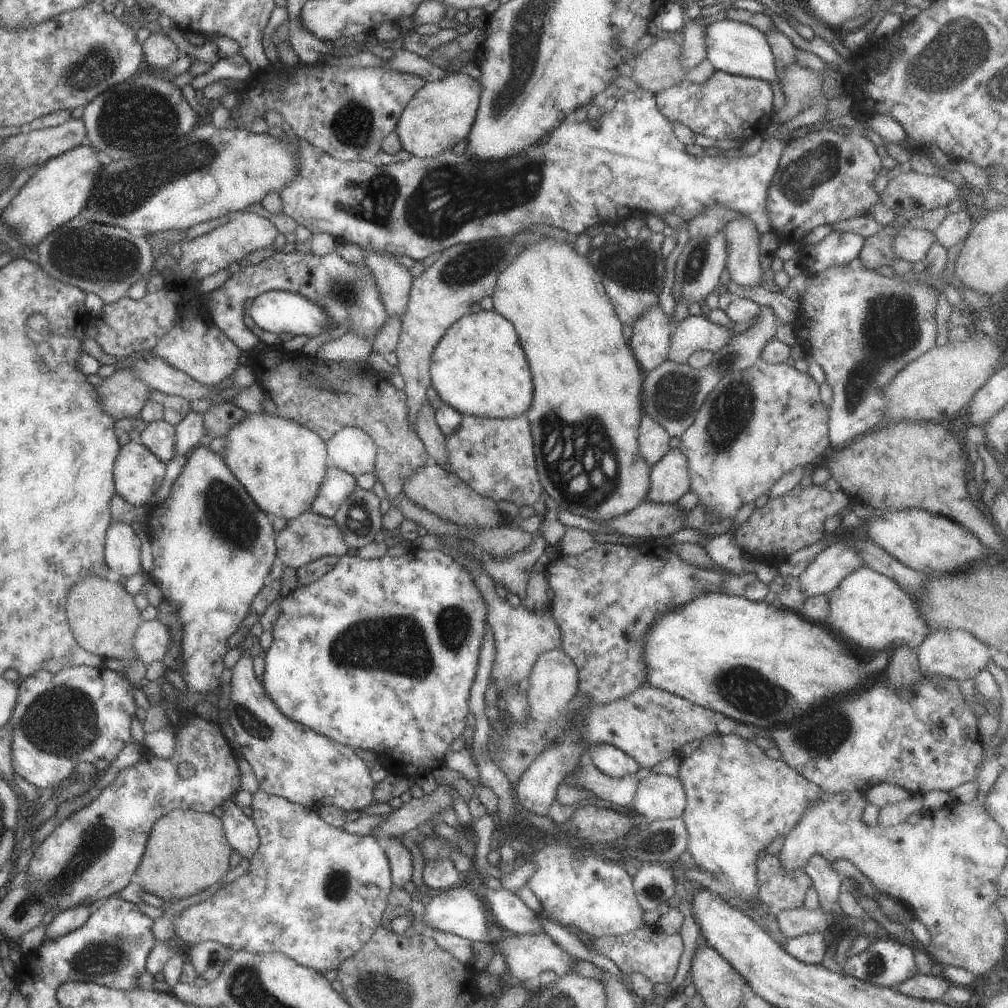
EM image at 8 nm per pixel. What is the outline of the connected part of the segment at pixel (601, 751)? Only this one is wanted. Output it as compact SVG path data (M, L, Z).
M610 744L592 746L589 753L590 762L609 777L622 778L634 775L641 766L628 753Z

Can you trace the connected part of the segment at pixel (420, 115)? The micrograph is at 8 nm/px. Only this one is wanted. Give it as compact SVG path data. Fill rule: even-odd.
M466 71L448 73L440 80L427 82L412 96L412 100L402 110L395 132L402 149L411 155L432 158L450 150L467 138L480 102L479 80L472 78Z

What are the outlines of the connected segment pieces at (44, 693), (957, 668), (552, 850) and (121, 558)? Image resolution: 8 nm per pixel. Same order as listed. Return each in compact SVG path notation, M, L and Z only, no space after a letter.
M64 666L56 674L38 670L36 674L27 676L19 685L16 706L7 722L12 732L11 763L14 772L44 791L46 788L62 785L68 778L76 775L75 769L80 762L94 764L100 758L116 760L130 741L133 716L140 712L134 698L135 691L136 686L126 674L106 666Z
M937 628L930 636L925 636L921 643L916 644L918 649L918 662L921 670L933 674L949 677L954 680L972 680L984 668L988 668L994 651L989 645L980 642L974 634L960 629Z
M553 839L538 848L530 858L536 870L527 886L540 901L542 910L571 932L584 932L593 938L620 936L641 927L645 910L636 900L633 878L626 867L589 851L574 858L575 850L573 845Z
M113 520L106 530L104 537L104 562L109 570L113 573L113 576L136 576L138 572L142 571L142 564L140 564L140 547L141 540L137 535L138 531L133 526L128 526L124 522L116 522Z

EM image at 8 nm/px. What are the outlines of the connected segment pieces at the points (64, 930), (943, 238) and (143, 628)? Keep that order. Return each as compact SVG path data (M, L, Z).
M78 904L78 906L72 906L68 910L63 910L46 926L46 932L42 942L54 940L54 938L60 938L60 936L78 930L97 907L98 905L93 904L88 904L88 906L86 904L84 906Z
M964 207L958 212L948 213L938 228L933 230L936 241L945 249L954 248L959 243L966 242L973 227L972 221L969 212Z
M156 618L140 624L132 638L132 650L136 658L149 665L164 660L171 641L168 627Z

